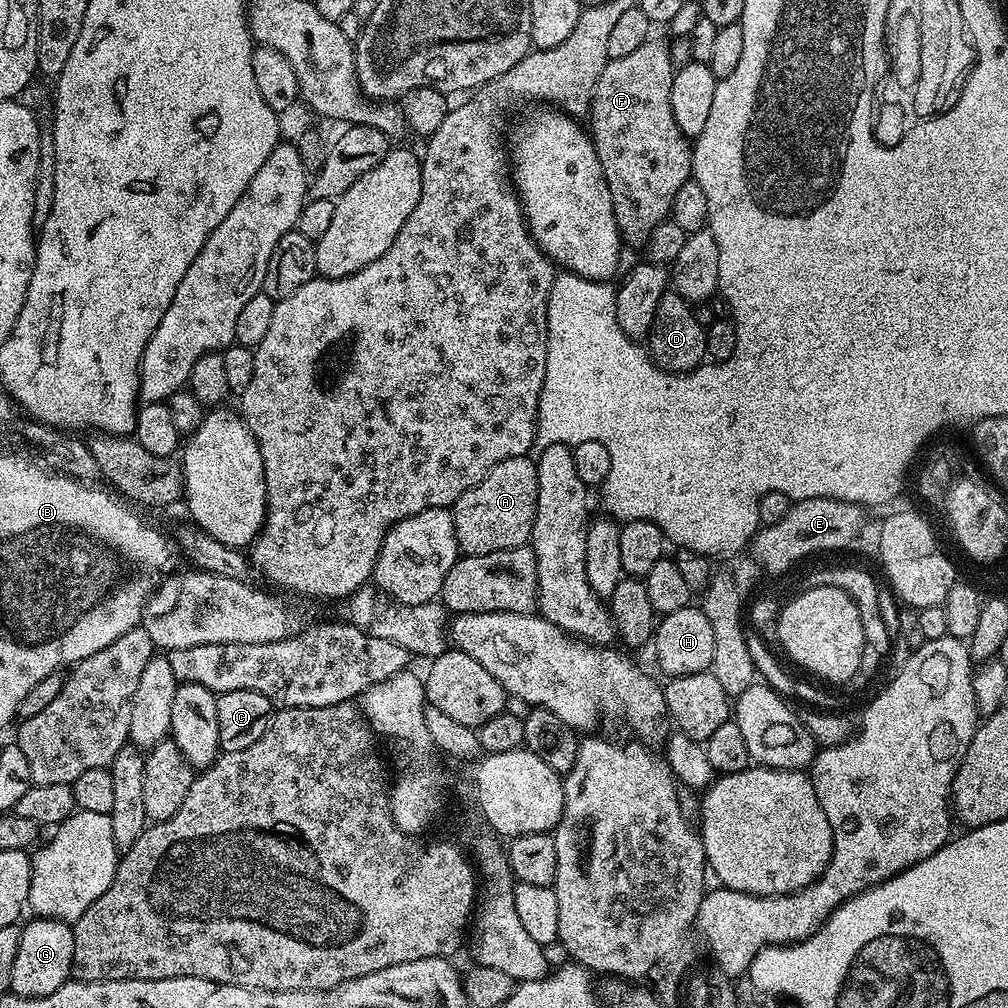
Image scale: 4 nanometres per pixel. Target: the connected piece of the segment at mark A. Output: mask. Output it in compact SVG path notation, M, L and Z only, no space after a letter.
M531 455L506 458L491 468L466 494L451 505L454 534L461 553L466 556L494 554L494 550L525 547L532 539L532 527L538 506L538 470Z

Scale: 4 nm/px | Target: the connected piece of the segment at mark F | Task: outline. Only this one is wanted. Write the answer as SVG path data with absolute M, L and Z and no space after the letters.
M649 38L642 46L638 46L638 50L633 50L630 54L626 54L626 58L609 60L594 86L592 107L590 109L590 121L592 120L590 135L592 144L596 147L598 162L602 162L602 170L606 174L606 186L610 186L610 194L614 202L614 218L618 222L620 235L625 245L643 245L647 241L648 235L671 217L674 194L678 194L678 190L682 190L682 186L692 176L692 144L689 137L684 136L682 130L678 130L678 122L674 122L674 110L670 110L670 86L672 85L673 71L670 54L668 53L668 44L665 41L656 40L656 38Z

